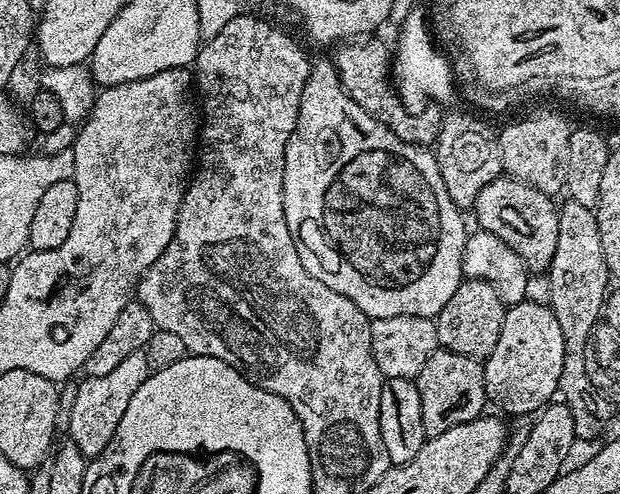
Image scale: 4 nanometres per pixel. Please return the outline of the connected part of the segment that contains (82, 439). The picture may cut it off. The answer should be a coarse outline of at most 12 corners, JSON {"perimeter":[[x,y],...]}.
{"perimeter":[[142,350],[73,392],[68,439],[92,458],[151,374]]}

